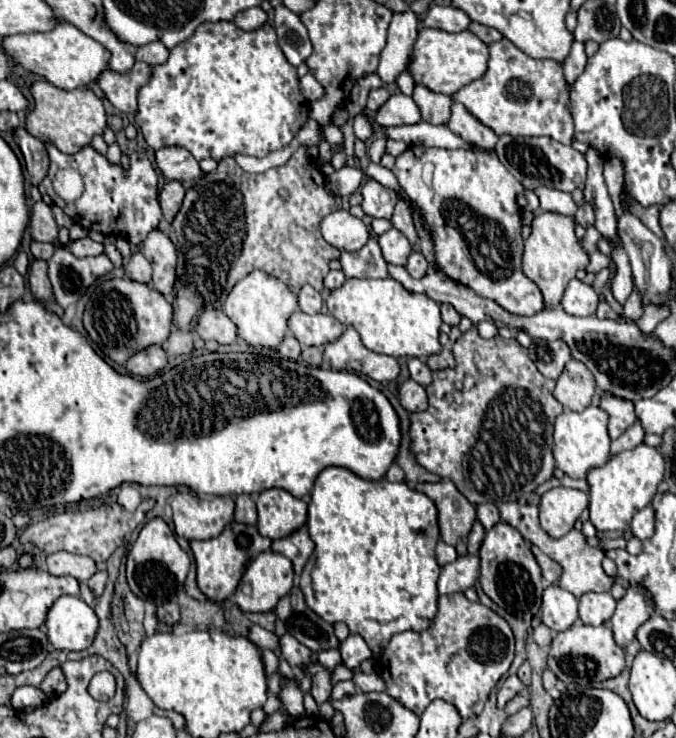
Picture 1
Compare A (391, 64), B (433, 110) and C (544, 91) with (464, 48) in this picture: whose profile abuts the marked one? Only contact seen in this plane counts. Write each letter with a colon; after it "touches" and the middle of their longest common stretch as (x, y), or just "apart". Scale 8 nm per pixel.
A: touches (414, 43)
B: touches (433, 90)
C: touches (477, 78)

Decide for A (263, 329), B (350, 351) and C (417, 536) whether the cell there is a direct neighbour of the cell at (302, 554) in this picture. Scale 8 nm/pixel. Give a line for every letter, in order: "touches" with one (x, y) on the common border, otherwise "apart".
A: apart
B: apart
C: touches (310, 535)

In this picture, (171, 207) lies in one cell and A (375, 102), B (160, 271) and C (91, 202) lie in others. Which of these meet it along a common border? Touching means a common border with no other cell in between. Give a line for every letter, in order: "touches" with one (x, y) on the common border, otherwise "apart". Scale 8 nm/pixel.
A: apart
B: touches (162, 231)
C: touches (160, 209)

